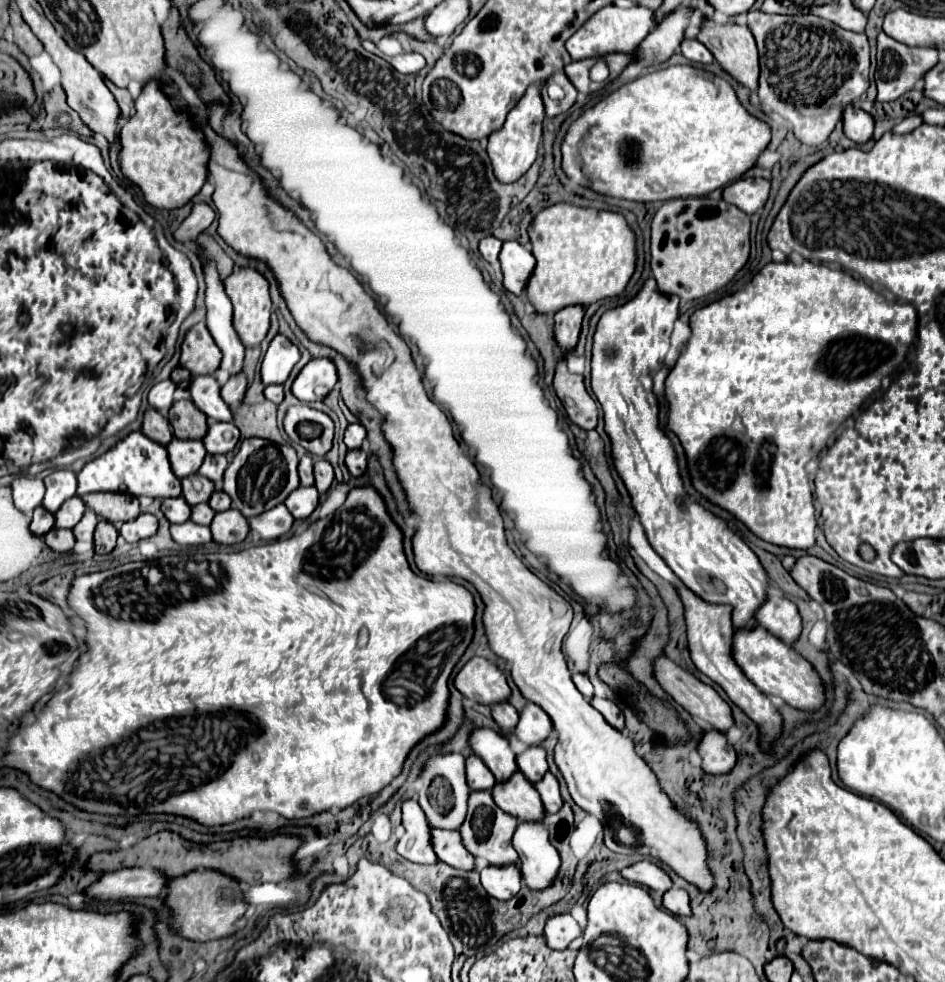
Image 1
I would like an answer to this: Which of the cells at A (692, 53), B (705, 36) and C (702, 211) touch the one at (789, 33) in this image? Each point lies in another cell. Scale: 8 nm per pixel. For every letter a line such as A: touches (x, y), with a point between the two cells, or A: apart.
A: apart
B: touches (757, 51)
C: apart

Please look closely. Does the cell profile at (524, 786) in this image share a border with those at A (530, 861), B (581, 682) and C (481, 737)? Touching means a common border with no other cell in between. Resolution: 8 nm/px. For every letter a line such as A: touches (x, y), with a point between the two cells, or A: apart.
A: touches (530, 820)
B: apart
C: touches (507, 778)

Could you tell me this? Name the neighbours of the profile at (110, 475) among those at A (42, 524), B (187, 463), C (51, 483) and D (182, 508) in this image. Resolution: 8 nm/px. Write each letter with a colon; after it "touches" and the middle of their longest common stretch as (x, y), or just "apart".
A: apart
B: touches (170, 465)
C: touches (76, 484)
D: touches (171, 497)

